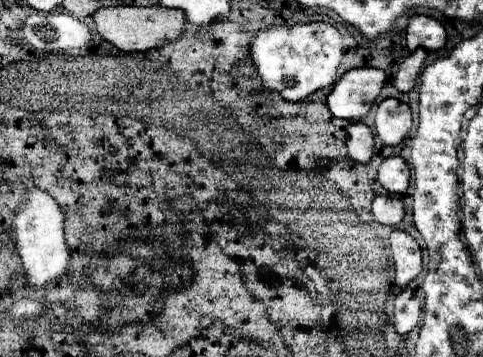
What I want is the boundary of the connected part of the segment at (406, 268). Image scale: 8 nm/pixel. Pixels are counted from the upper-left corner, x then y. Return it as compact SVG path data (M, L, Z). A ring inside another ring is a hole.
M399 229L391 233L389 243L395 263L395 283L407 287L421 273L421 249L409 233Z

